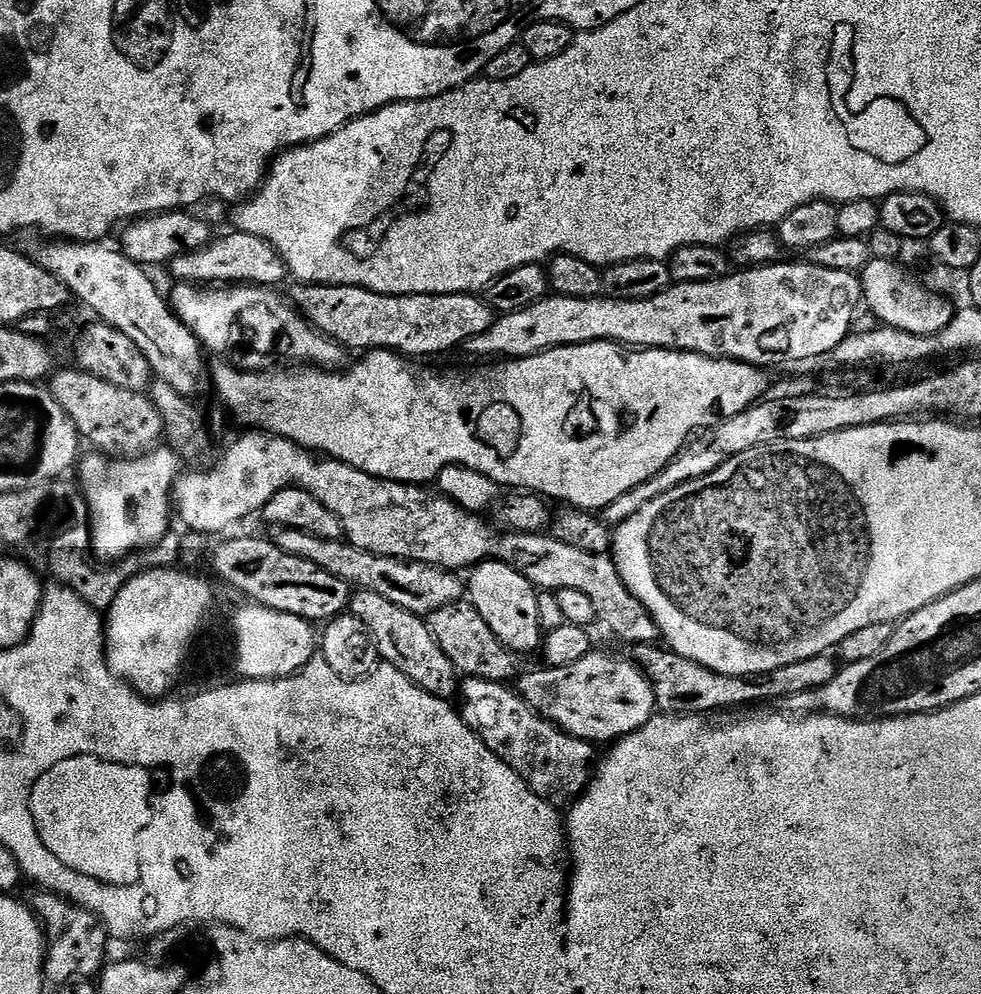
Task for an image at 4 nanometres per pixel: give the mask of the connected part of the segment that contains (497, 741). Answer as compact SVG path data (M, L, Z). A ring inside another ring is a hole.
M468 682L465 688L463 685L462 696L463 692L462 715L470 730L477 732L482 742L509 764L540 800L568 806L588 787L594 771L593 745L589 741L563 732L557 724L540 716L507 683Z

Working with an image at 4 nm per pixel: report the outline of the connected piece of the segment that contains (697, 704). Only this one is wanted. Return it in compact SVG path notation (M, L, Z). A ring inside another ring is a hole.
M659 643L638 644L634 648L634 659L648 676L652 683L652 689L656 695L656 706L664 714L712 714L715 708L734 708L738 704L750 704L758 700L774 700L776 698L787 698L794 691L794 668L793 666L782 666L778 670L759 672L749 676L731 676L730 674L718 674L698 662L690 662L690 658L682 658L677 652Z

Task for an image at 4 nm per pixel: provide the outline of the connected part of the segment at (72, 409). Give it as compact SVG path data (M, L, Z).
M75 366L55 372L51 373L46 387L54 402L58 402L58 406L68 415L77 433L96 447L93 449L109 458L131 458L161 443L165 435L164 419L144 392L122 390L122 386L102 382L102 378L94 378L94 374L81 372Z

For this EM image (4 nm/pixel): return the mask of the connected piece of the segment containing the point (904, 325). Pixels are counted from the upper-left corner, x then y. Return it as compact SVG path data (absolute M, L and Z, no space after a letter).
M873 260L865 266L860 276L860 286L862 289L862 300L868 308L877 316L880 324L889 324L892 328L901 328L907 332L913 332L919 336L931 336L933 332L942 330L947 324L953 323L952 304L944 296L939 296L936 292L931 292L920 280L915 280L906 269L903 263L894 260Z

